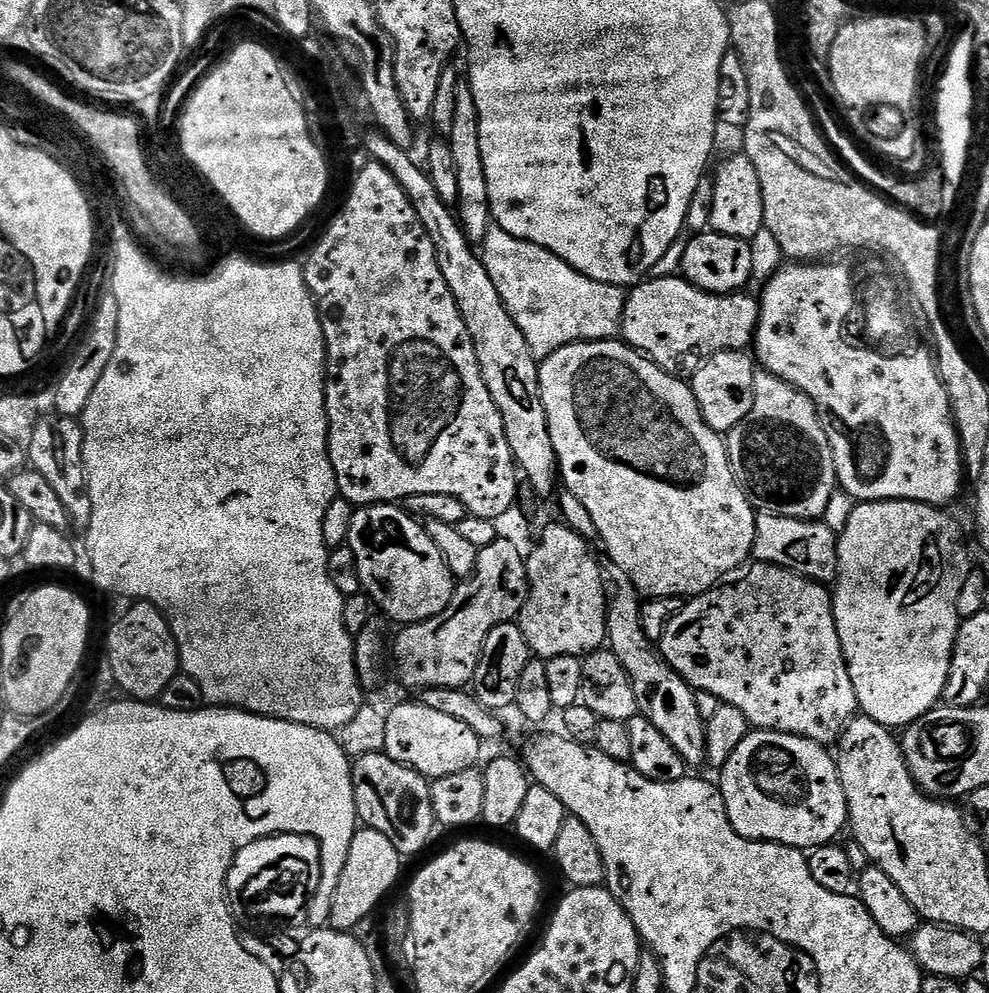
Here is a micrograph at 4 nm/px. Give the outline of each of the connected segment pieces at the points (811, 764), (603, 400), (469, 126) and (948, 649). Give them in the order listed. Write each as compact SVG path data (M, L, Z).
M752 730L719 773L718 787L726 802L732 828L748 840L784 844L788 848L811 850L833 843L848 824L848 803L842 790L833 753L827 747L804 736L771 730Z
M616 338L567 344L554 354L543 357L539 365L542 406L546 406L550 442L554 442L559 479L563 487L572 492L574 498L582 502L582 506L586 506L590 518L594 518L594 526L598 526L599 543L604 544L609 558L612 559L611 563L618 570L622 570L626 578L630 578L630 582L636 587L641 597L670 599L700 596L703 592L717 587L725 578L731 577L733 575L731 572L735 568L743 569L749 563L754 546L757 509L752 507L747 492L736 480L734 470L730 466L725 437L715 432L705 422L692 393L691 383L684 381L683 384L680 381L683 379L679 375L664 372L647 356L637 352L635 348L629 348L627 344Z
M462 82L458 86L458 94L454 98L454 126L446 137L450 151L454 154L454 163L458 165L458 202L455 204L455 211L466 238L474 246L483 245L488 231L494 227L490 202L490 190L486 190L486 166L482 166L482 138L478 138L478 102L474 102L472 85Z
M870 500L855 505L850 514L850 522L838 533L838 566L834 591L832 592L832 609L834 622L838 626L838 638L842 642L842 654L850 670L850 682L854 682L854 694L859 711L878 722L883 728L903 730L922 718L927 712L941 703L946 678L952 665L952 651L956 641L956 631L960 628L961 618L958 614L958 593L962 591L962 582L966 582L970 565L968 565L968 548L960 537L960 528L947 516L943 507L934 504L919 504L913 500Z

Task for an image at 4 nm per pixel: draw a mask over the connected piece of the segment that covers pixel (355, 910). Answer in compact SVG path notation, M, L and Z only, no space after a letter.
M357 827L350 842L350 854L346 854L346 866L342 866L342 875L338 878L338 887L334 889L334 898L330 902L328 924L340 932L352 932L379 906L384 895L396 884L400 876L400 851L382 834L373 828Z

